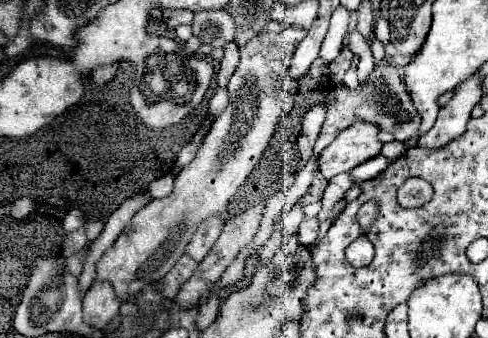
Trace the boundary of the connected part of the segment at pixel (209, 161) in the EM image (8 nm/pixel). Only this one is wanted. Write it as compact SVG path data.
M269 20L263 30L253 36L243 48L239 48L239 66L235 74L229 80L227 92L229 92L229 106L213 120L211 130L207 132L195 160L187 164L175 178L175 188L169 198L161 200L151 200L145 204L131 220L131 224L119 234L115 244L103 254L103 258L97 262L97 280L113 284L115 292L119 298L127 298L131 294L141 292L149 284L161 280L169 268L183 256L185 246L189 244L191 236L195 234L195 228L211 218L211 216L221 216L227 218L227 204L235 196L235 192L243 186L247 176L253 172L253 168L259 164L265 148L269 146L269 140L273 138L275 128L281 124L281 120L291 112L295 100L293 96L297 94L297 86L293 78L289 76L289 66L293 60L293 52L297 44L305 38L307 30L297 28L297 26L285 26L281 22Z

